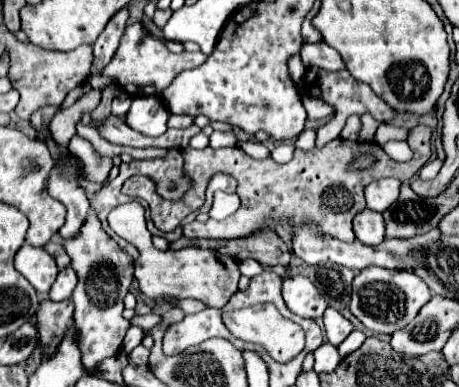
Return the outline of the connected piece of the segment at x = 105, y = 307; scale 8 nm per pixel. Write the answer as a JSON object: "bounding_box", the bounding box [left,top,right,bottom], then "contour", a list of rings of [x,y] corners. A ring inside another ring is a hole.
{"bounding_box":[61,215,133,371],"contour":[[[89,215],[81,231],[71,239],[61,239],[61,245],[71,257],[71,267],[79,277],[73,291],[75,327],[79,329],[83,365],[87,371],[93,371],[101,359],[119,353],[121,341],[131,327],[131,323],[123,319],[123,299],[133,283],[133,257],[103,231],[97,215]]]}

